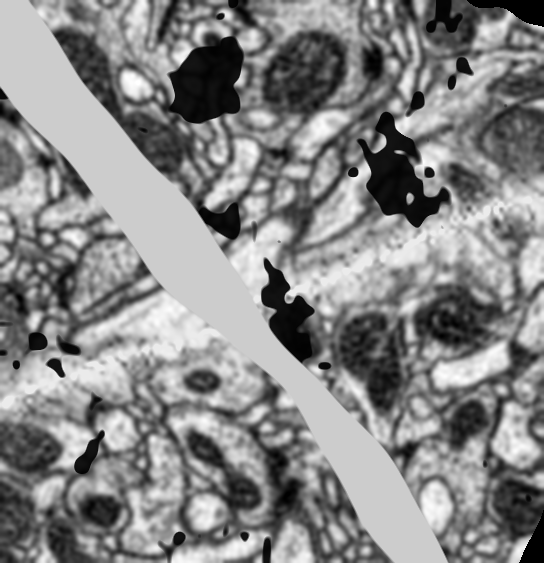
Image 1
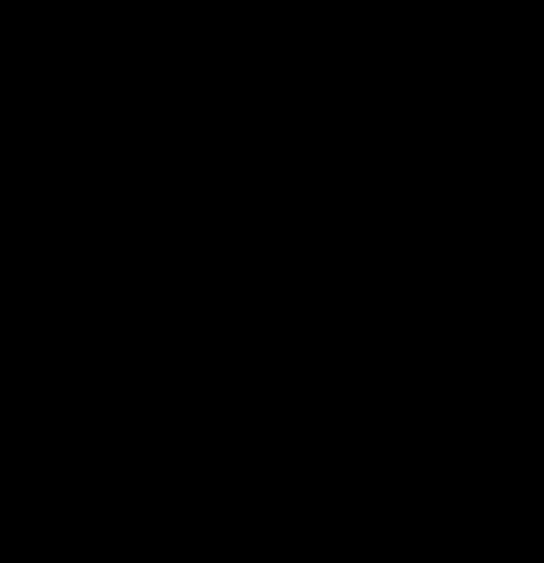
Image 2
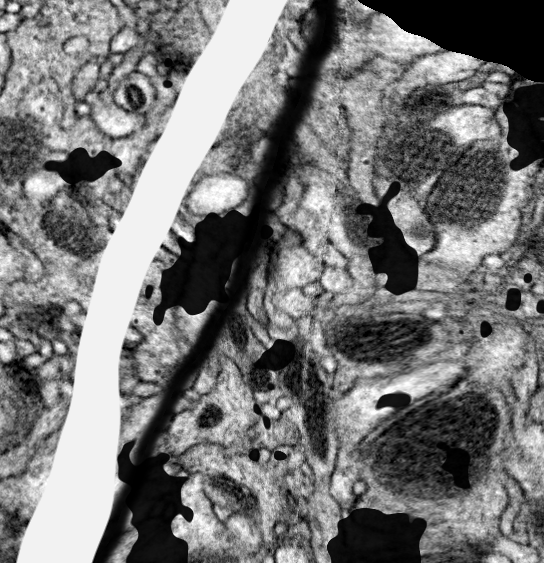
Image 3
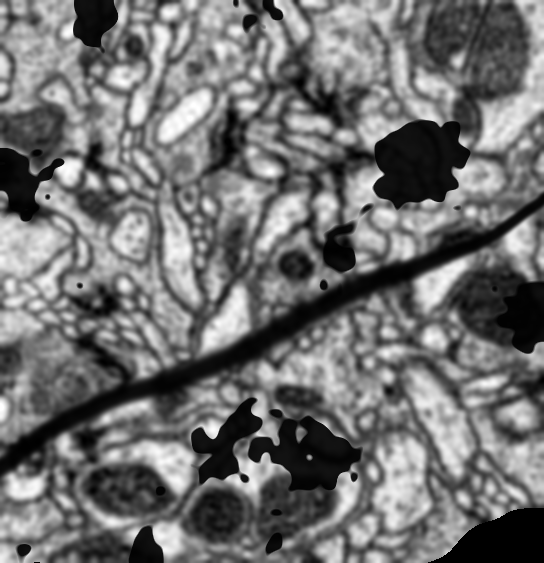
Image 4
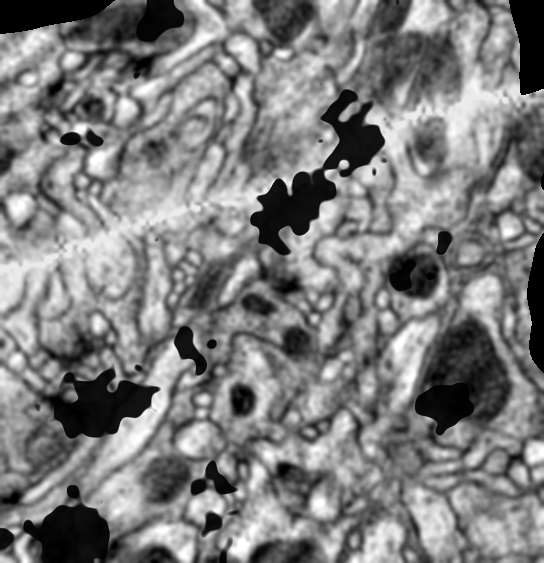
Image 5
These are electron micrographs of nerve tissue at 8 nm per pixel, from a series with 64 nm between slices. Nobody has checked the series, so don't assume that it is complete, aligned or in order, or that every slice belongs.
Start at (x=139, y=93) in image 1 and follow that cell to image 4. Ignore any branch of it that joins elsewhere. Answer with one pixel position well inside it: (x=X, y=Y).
(x=71, y=170)

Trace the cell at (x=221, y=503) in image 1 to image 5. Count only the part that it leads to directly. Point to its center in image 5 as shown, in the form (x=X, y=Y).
(x=325, y=503)

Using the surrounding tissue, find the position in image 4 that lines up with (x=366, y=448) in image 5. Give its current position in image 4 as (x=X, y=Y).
(x=364, y=359)

